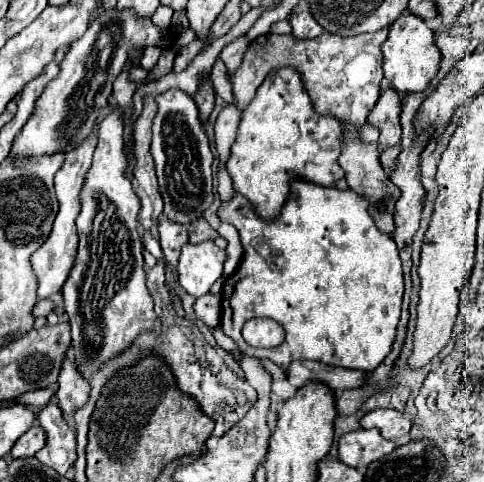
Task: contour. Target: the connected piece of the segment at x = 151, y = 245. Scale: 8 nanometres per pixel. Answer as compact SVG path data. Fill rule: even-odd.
M144 234L144 248L150 252L150 254L154 254L154 258L158 260L158 262L164 262L164 256L162 256L162 250L160 250L160 244L158 244L158 240L152 236L152 234Z

